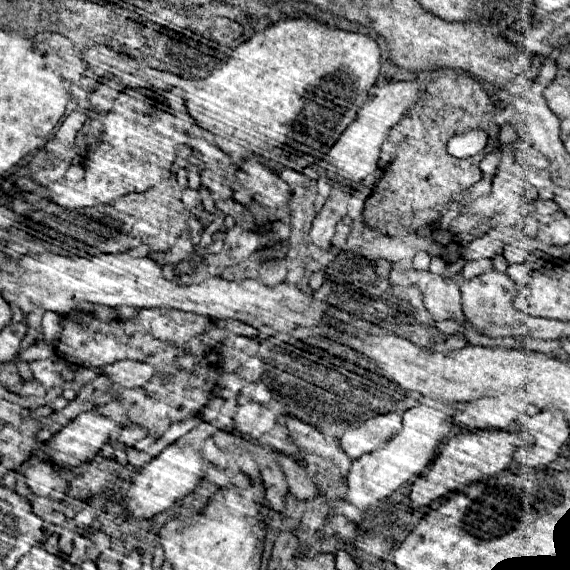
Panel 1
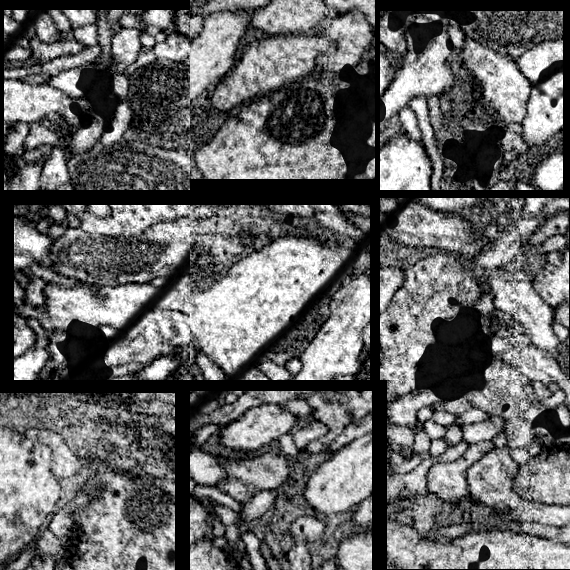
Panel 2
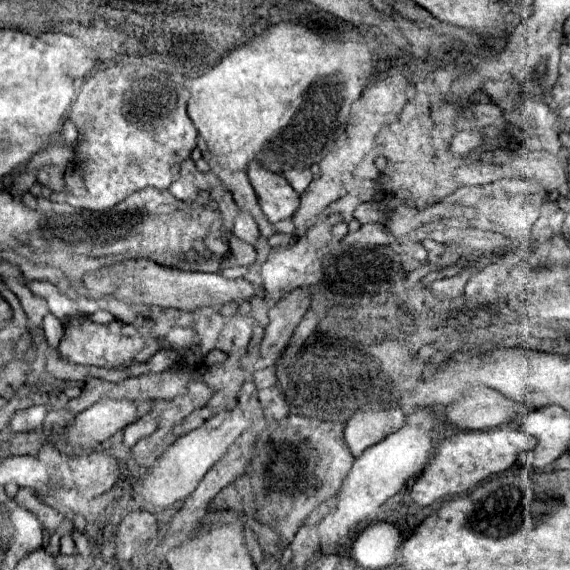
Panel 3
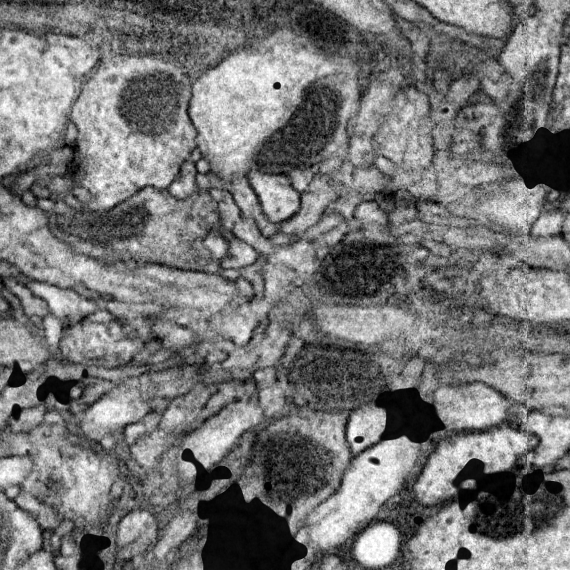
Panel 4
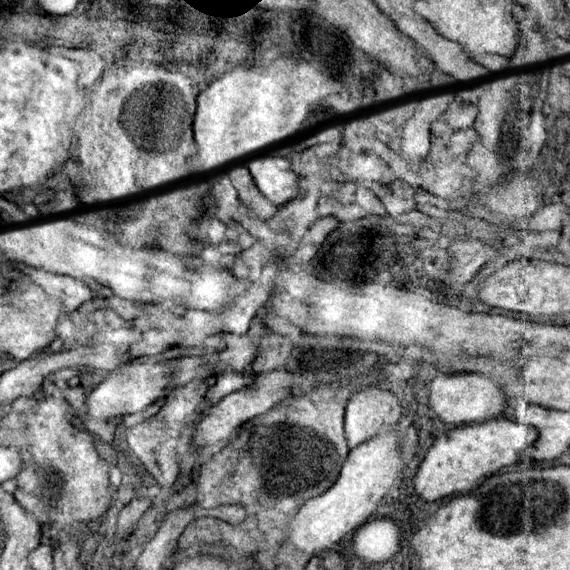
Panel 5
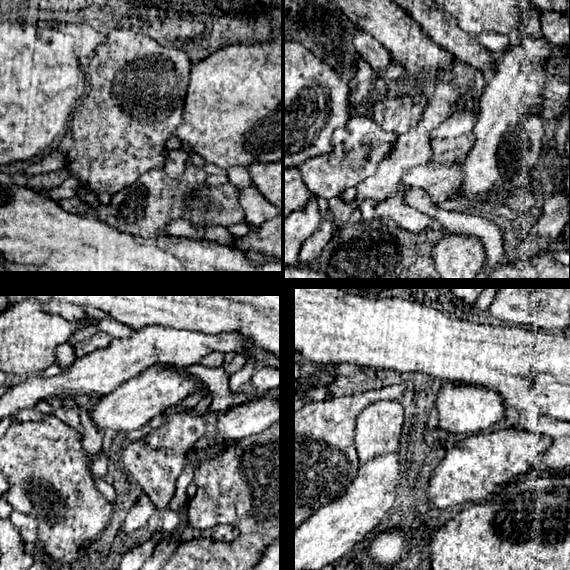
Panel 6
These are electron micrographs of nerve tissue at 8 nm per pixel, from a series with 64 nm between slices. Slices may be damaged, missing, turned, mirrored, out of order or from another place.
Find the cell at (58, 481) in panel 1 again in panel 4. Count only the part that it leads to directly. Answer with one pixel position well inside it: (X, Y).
(4, 472)

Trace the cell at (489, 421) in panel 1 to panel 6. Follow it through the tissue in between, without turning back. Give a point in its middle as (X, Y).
(462, 409)

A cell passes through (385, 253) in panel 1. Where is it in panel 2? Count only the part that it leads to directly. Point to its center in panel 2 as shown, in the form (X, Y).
(403, 436)

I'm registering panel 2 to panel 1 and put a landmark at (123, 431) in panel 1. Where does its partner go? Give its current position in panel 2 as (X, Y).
(294, 430)

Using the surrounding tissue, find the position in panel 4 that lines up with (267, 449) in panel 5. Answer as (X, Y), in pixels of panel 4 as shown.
(269, 458)

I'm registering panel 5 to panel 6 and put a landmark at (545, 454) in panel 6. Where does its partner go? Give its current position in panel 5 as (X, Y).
(534, 446)

